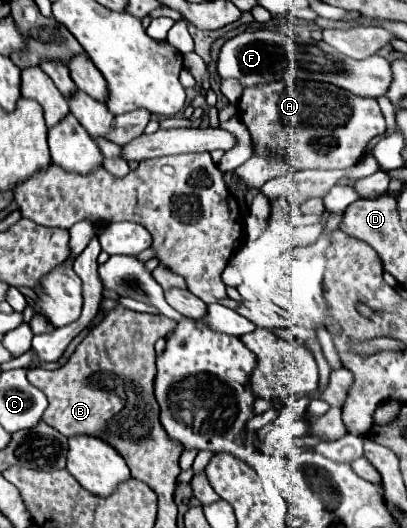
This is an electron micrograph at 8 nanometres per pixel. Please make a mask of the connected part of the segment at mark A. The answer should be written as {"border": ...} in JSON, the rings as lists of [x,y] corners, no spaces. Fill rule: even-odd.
{"border":[[[272,81],[246,87],[240,97],[240,119],[258,145],[282,151],[286,149],[292,153],[296,157],[298,169],[348,169],[364,157],[368,143],[386,131],[378,101],[354,97],[336,85],[318,81]]]}

